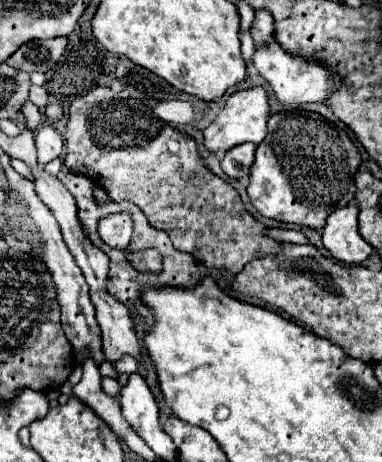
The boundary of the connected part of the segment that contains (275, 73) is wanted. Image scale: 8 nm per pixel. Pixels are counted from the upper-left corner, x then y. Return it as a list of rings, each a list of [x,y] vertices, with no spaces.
[[[272,37],[270,45],[264,49],[256,49],[256,55],[252,57],[254,67],[258,73],[272,85],[274,95],[280,103],[316,103],[324,101],[328,93],[338,87],[338,77],[334,77],[334,71],[322,69],[318,63],[308,63],[300,57],[292,57],[282,51],[278,41]]]

